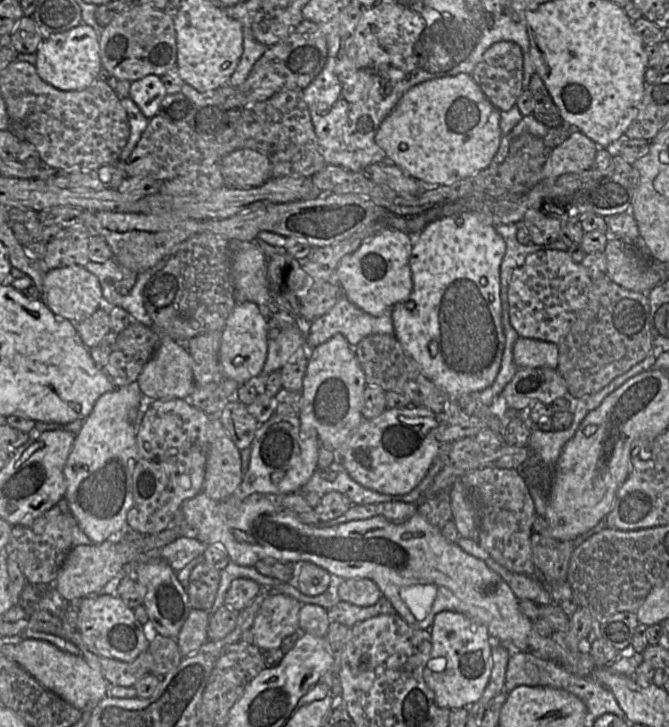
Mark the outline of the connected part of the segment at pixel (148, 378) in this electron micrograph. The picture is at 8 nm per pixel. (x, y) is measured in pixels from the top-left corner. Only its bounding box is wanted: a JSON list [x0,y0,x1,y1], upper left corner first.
[137,334,194,400]

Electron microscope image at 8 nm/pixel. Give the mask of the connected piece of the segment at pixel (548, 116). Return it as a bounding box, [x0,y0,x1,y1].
[529,72,564,128]

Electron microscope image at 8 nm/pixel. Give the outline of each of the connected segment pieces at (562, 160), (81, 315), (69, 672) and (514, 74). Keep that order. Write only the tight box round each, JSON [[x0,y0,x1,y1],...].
[[542,130,599,179],[45,265,105,323],[1,639,111,710],[471,41,524,111]]

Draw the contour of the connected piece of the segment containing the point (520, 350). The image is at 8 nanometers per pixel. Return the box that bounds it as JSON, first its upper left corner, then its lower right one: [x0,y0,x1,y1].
[513,337,558,369]

